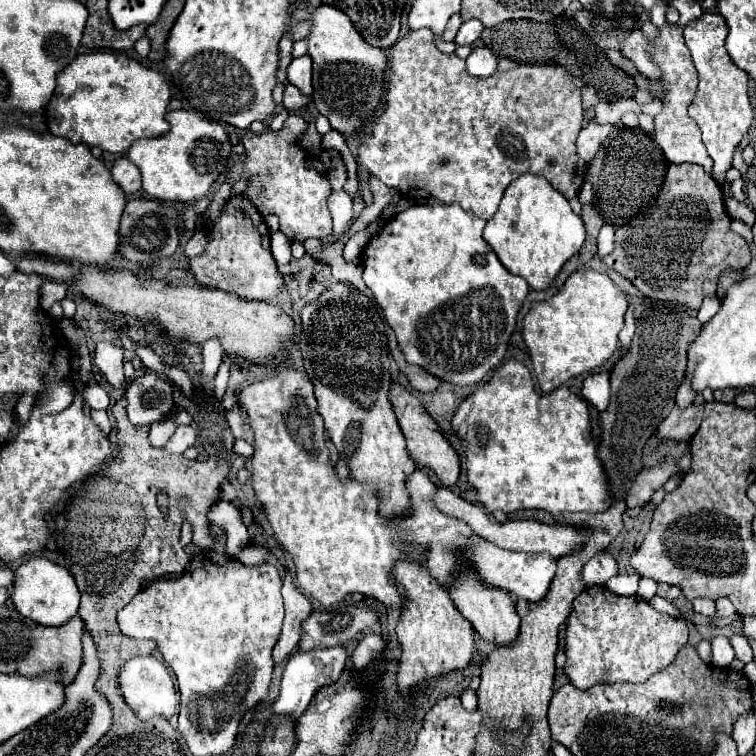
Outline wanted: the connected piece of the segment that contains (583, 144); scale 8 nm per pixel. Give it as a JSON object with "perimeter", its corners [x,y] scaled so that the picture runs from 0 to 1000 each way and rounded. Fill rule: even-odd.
{"perimeter":[[[780,161],[775,169],[767,172],[767,180],[765,180],[765,188],[762,188],[762,201],[775,217],[786,209],[788,198],[799,188],[796,175],[807,175],[807,167],[794,167],[788,161]]]}

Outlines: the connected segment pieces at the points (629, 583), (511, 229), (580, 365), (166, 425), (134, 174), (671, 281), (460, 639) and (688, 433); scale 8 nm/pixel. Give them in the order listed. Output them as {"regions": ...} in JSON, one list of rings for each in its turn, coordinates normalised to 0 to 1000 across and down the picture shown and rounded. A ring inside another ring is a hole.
{"regions":[[[[817,759],[812,762],[812,767],[807,765],[802,770],[802,778],[815,788],[841,788],[844,767],[847,767],[844,759]]],[[[709,230],[685,233],[667,254],[659,280],[643,294],[640,317],[656,333],[667,354],[690,365],[704,384],[720,384],[735,368],[751,341],[772,323],[775,302],[765,283],[757,280],[751,265]]],[[[762,357],[746,378],[722,399],[706,399],[693,421],[693,452],[717,519],[743,511],[751,500],[791,487],[810,474],[817,458],[817,439],[831,407],[828,392],[796,360]]],[[[212,556],[212,558],[204,558],[198,563],[198,571],[196,571],[196,582],[201,590],[217,590],[220,582],[225,579],[225,574],[233,569],[233,561],[228,556]]],[[[159,209],[151,214],[148,220],[148,238],[164,251],[167,259],[175,259],[185,251],[185,230],[183,230],[183,222],[169,214],[169,209]]],[[[884,214],[865,272],[860,272],[844,294],[815,302],[815,328],[810,336],[799,339],[796,347],[831,368],[854,394],[889,397],[923,410],[934,392],[947,392],[947,373],[958,357],[981,357],[992,349],[992,331],[987,317],[966,302],[966,286],[958,272],[952,243],[923,217],[897,220]]],[[[526,741],[521,746],[521,772],[532,783],[532,817],[524,828],[526,847],[532,852],[532,876],[526,881],[526,910],[529,915],[542,913],[548,905],[558,902],[569,894],[582,894],[595,886],[616,884],[627,860],[624,828],[622,823],[603,807],[601,796],[593,788],[577,765],[569,759],[563,741]]],[[[910,537],[905,545],[892,540],[870,563],[868,582],[870,585],[897,585],[897,582],[913,582],[929,556],[929,540]]]]}

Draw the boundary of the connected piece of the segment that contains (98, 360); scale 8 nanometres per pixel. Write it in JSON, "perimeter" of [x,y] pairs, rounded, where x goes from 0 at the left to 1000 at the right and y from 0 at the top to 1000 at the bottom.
{"perimeter":[[[130,452],[127,466],[124,466],[124,481],[130,489],[143,500],[143,505],[153,513],[161,511],[164,505],[164,463],[146,455],[146,452]]]}

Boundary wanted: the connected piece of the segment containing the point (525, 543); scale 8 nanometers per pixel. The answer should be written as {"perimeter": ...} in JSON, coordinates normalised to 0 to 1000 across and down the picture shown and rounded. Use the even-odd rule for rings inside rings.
{"perimeter":[[[579,643],[574,648],[571,661],[582,677],[587,677],[590,683],[614,688],[635,712],[640,712],[640,714],[646,714],[646,717],[656,720],[659,725],[667,725],[667,728],[683,728],[683,730],[698,730],[698,733],[725,730],[730,738],[741,738],[746,733],[765,728],[778,712],[775,701],[765,701],[757,696],[735,696],[735,693],[728,696],[728,693],[714,693],[709,688],[672,688],[669,693],[653,690],[653,685],[646,683],[632,667],[619,667],[616,661],[611,661],[608,656],[603,656],[601,651],[595,651],[587,643]]]}

